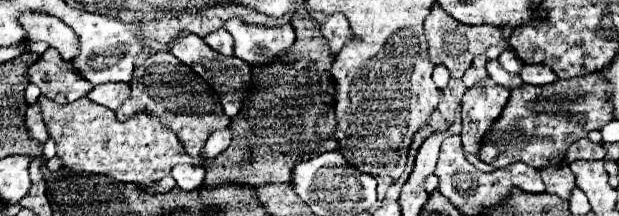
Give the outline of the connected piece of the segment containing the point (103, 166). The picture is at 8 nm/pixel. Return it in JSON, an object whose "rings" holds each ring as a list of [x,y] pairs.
{"rings":[[[40,96],[38,104],[42,108],[48,134],[56,140],[56,156],[62,160],[64,168],[104,174],[120,182],[152,186],[164,176],[168,176],[176,164],[194,162],[194,158],[186,154],[176,134],[164,124],[160,124],[156,116],[144,110],[140,110],[126,122],[118,122],[112,110],[94,104],[88,98],[80,98],[72,104],[58,106],[52,100]]]}

